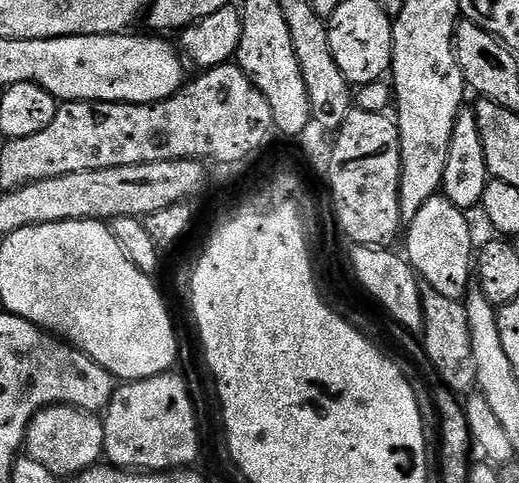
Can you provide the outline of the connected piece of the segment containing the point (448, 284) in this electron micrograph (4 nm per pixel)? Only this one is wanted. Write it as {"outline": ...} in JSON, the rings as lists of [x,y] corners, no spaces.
{"outline":[[[439,194],[428,198],[416,218],[408,222],[404,232],[406,249],[404,255],[411,268],[418,273],[421,283],[427,288],[444,294],[444,298],[462,300],[472,287],[472,273],[476,268],[476,243],[474,232],[466,221],[467,213],[457,208]]]}

